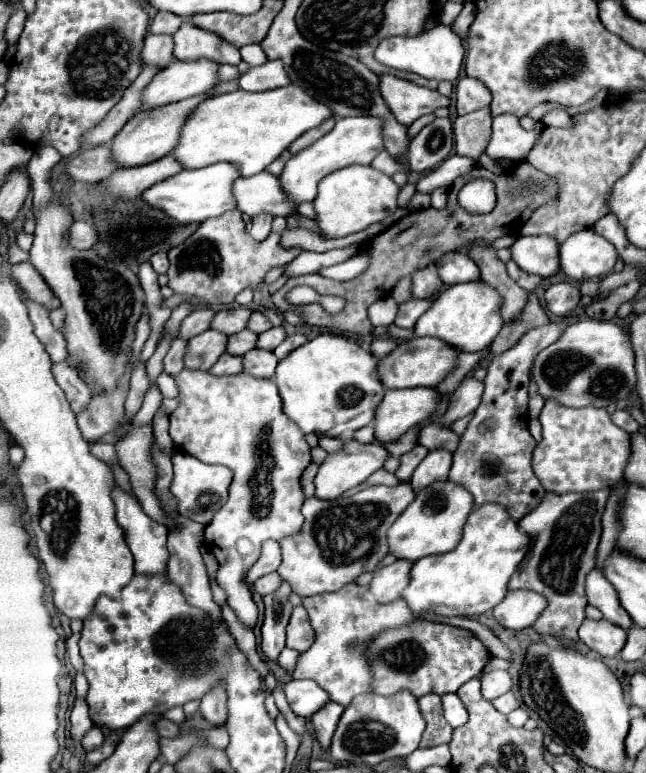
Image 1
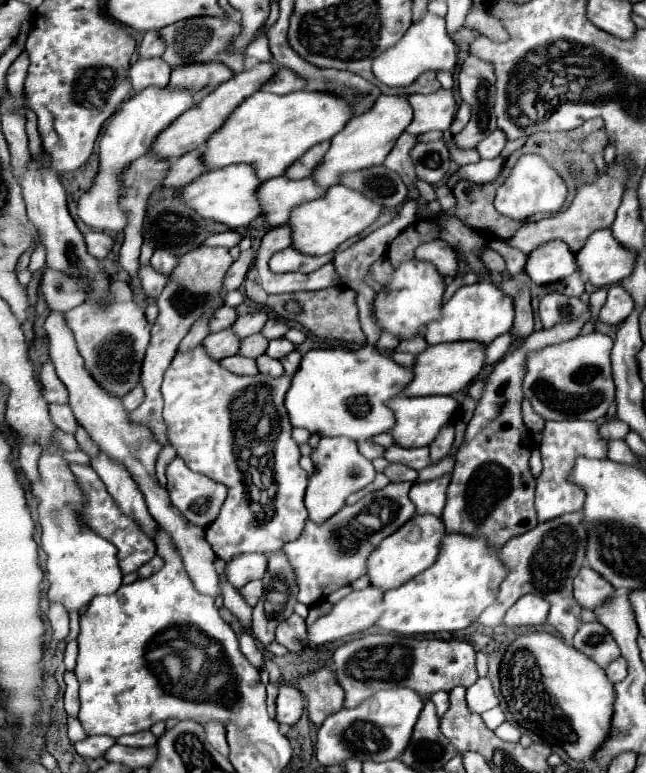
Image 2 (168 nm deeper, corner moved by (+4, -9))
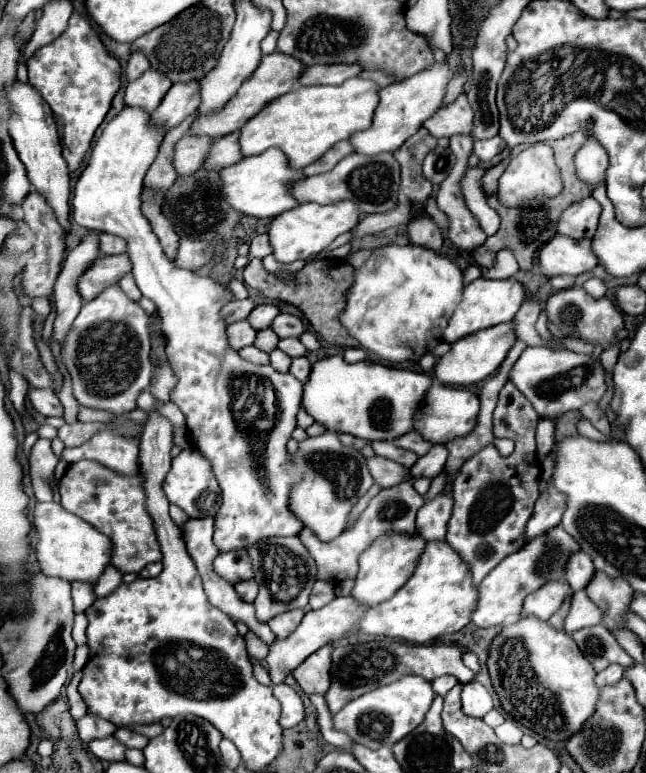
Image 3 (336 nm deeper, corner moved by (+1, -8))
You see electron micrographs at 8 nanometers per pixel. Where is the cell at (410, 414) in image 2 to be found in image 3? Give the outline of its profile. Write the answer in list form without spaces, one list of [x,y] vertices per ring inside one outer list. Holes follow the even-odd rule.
[[[433,383],[423,397],[419,411],[415,413],[415,431],[423,435],[429,443],[447,443],[459,435],[467,435],[473,429],[479,413],[479,399],[463,387],[447,387]]]

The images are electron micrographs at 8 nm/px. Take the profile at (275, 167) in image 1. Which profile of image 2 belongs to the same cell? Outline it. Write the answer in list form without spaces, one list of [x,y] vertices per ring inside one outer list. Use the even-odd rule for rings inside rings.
[[[322,142],[322,144],[316,144],[316,148],[310,148],[300,160],[298,164],[292,164],[292,170],[288,170],[288,178],[292,180],[298,180],[298,178],[306,178],[306,176],[312,176],[312,172],[320,166],[324,154],[328,152],[330,148],[330,142]]]

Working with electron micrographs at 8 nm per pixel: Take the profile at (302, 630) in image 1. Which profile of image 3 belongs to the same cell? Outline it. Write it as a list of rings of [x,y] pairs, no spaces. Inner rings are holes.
[[[295,609],[295,611],[287,611],[281,613],[277,617],[273,617],[269,621],[271,631],[277,635],[277,639],[285,639],[287,635],[291,635],[291,631],[295,631],[295,627],[301,623],[303,617],[303,609]]]

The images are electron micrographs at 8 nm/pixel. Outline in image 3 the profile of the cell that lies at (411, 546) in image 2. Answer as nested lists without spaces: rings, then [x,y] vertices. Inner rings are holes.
[[[417,531],[413,535],[389,533],[375,539],[375,543],[359,559],[359,573],[351,595],[365,605],[377,605],[391,599],[395,591],[399,591],[399,587],[403,587],[403,583],[407,583],[407,579],[415,573],[415,563],[419,563],[419,555],[425,551],[425,545],[427,541],[419,537]]]

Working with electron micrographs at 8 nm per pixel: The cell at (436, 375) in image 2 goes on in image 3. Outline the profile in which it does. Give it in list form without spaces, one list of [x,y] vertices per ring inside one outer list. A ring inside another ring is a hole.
[[[501,323],[499,327],[491,327],[491,331],[477,331],[475,335],[467,335],[467,339],[459,339],[459,343],[453,343],[451,349],[439,357],[435,363],[433,379],[451,387],[469,387],[473,383],[479,383],[495,373],[513,343],[515,335],[511,323]]]

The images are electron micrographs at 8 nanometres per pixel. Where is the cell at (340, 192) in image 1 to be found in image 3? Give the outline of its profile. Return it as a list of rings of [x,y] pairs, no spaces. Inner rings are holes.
[[[339,201],[333,205],[319,203],[301,203],[295,209],[289,209],[273,219],[269,227],[269,239],[273,245],[273,255],[281,263],[293,263],[297,259],[309,259],[311,255],[327,249],[339,235],[353,231],[359,225],[361,211],[351,201]]]

